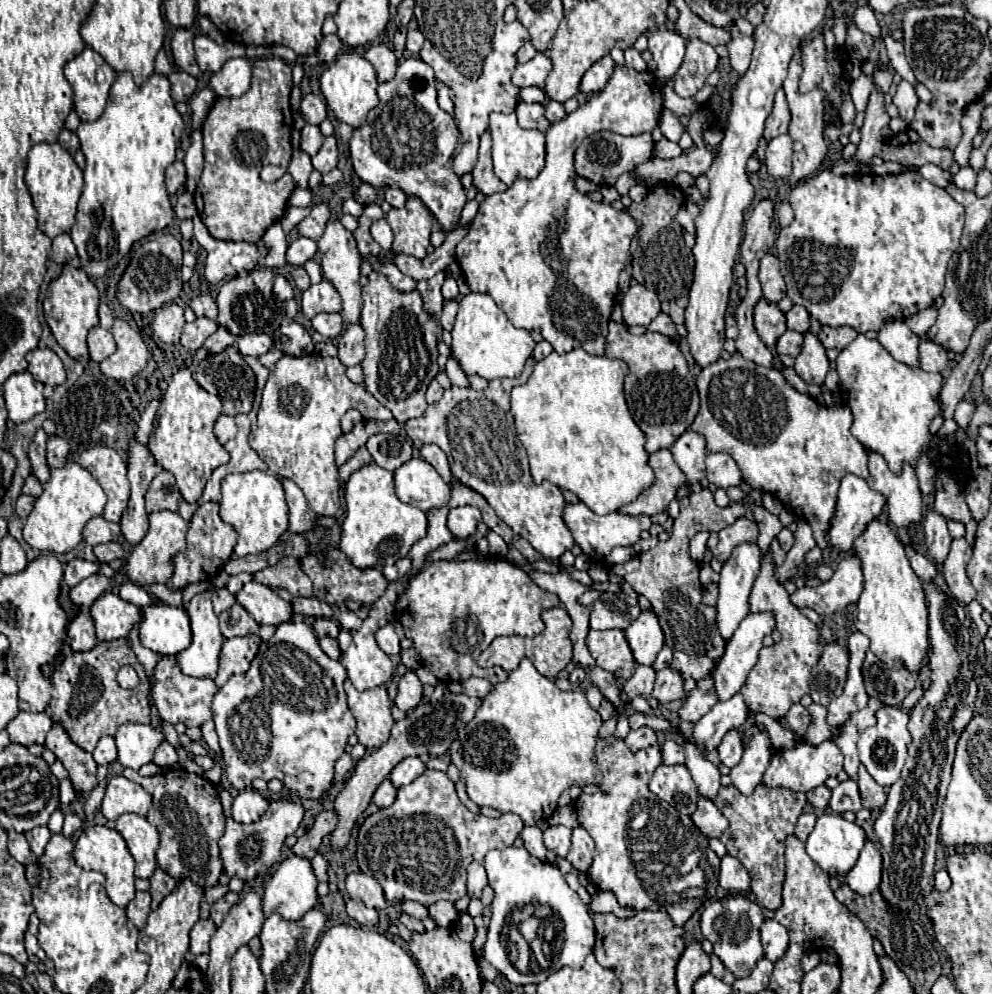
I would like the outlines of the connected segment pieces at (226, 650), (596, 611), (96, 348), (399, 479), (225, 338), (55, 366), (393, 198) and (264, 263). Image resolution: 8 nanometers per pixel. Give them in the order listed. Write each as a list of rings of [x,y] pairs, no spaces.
[[[250,635],[250,637],[236,637],[236,639],[226,639],[222,643],[222,653],[220,653],[220,669],[218,669],[218,677],[216,687],[220,689],[232,675],[236,673],[246,673],[256,651],[260,645],[260,637],[258,635]]]
[[[606,591],[590,611],[589,625],[593,630],[628,629],[628,625],[642,613],[638,599],[626,593]]]
[[[92,327],[88,331],[88,355],[92,361],[100,363],[104,361],[108,355],[112,355],[116,351],[116,343],[110,331],[102,329],[102,327]]]
[[[412,457],[394,471],[396,495],[402,503],[430,511],[442,507],[450,499],[450,485],[440,473],[420,457]]]
[[[218,327],[218,331],[204,341],[204,347],[212,353],[222,353],[226,347],[232,345],[232,341],[236,341],[236,337],[232,337],[232,333],[228,333],[228,329]]]
[[[44,347],[44,349],[34,349],[32,353],[26,355],[28,359],[28,371],[34,375],[36,381],[44,383],[44,385],[62,385],[66,381],[66,371],[64,365],[60,361],[60,357]]]
[[[390,187],[390,189],[386,191],[386,201],[388,201],[392,207],[404,207],[406,199],[408,199],[408,195],[406,195],[402,189],[398,189],[398,187]]]
[[[278,221],[272,227],[268,227],[268,231],[262,235],[262,239],[256,245],[268,249],[268,253],[258,261],[260,267],[274,269],[278,265],[286,265],[288,239],[286,239],[286,233],[282,231],[282,225]]]

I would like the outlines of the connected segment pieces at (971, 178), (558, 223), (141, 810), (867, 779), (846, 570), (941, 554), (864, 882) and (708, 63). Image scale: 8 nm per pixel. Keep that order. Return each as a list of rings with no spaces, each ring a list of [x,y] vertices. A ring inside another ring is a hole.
[[[962,167],[956,175],[954,175],[954,185],[960,189],[968,189],[972,191],[976,185],[976,171],[972,167]]]
[[[616,67],[606,89],[580,105],[566,119],[552,123],[546,133],[546,165],[534,179],[516,179],[504,193],[494,193],[480,203],[478,215],[468,235],[458,243],[456,257],[470,291],[488,293],[506,313],[512,325],[540,331],[542,337],[564,355],[576,347],[590,355],[604,355],[608,321],[618,293],[618,275],[628,263],[630,241],[638,231],[636,221],[612,205],[595,202],[578,193],[574,187],[574,151],[580,141],[596,131],[612,131],[618,135],[640,135],[658,125],[662,111],[662,85],[650,71],[638,73],[628,67]]]
[[[116,775],[108,781],[106,795],[102,801],[102,815],[114,823],[124,813],[136,813],[146,817],[152,805],[150,793],[146,793],[138,783],[128,781],[122,775]]]
[[[864,765],[858,769],[858,787],[860,787],[862,805],[866,809],[880,809],[880,807],[884,807],[886,791],[868,775]]]
[[[848,555],[838,563],[830,581],[824,581],[820,585],[806,585],[798,589],[790,599],[798,609],[810,607],[818,615],[830,615],[850,603],[856,603],[862,589],[864,577],[860,573],[860,561]]]
[[[928,511],[924,519],[924,535],[926,535],[924,541],[926,541],[928,557],[938,565],[944,563],[950,543],[952,543],[952,537],[946,527],[946,519],[936,511]]]
[[[866,841],[864,849],[860,851],[860,857],[852,871],[846,875],[846,883],[854,893],[860,893],[862,897],[872,895],[880,885],[882,875],[882,855],[880,847],[874,841]]]
[[[690,39],[686,43],[686,55],[682,67],[674,77],[674,91],[680,97],[694,95],[704,85],[708,75],[716,69],[716,65],[718,65],[718,53],[714,51],[714,47],[700,39]]]

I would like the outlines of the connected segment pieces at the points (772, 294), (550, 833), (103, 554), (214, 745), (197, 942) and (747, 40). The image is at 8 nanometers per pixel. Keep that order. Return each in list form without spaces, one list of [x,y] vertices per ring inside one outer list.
[[[766,253],[760,261],[760,273],[758,273],[760,285],[762,285],[762,297],[766,301],[778,303],[784,293],[786,293],[786,285],[778,267],[778,259],[772,253]]]
[[[556,825],[556,827],[548,827],[544,831],[544,845],[554,851],[558,857],[564,857],[570,849],[570,829]]]
[[[102,543],[102,545],[94,547],[94,555],[98,557],[100,563],[110,563],[114,559],[120,559],[122,553],[124,551],[122,551],[120,543]]]
[[[212,719],[204,721],[204,725],[202,725],[202,739],[204,739],[204,743],[208,745],[208,749],[214,753],[214,757],[216,757],[218,761],[222,761],[222,753],[220,753],[220,745],[218,745],[218,737],[216,737],[214,721],[212,721]]]
[[[200,919],[190,931],[190,953],[192,955],[208,953],[208,943],[214,931],[216,931],[216,925],[212,919]]]
[[[734,23],[728,25],[728,31],[732,33],[732,41],[728,43],[730,63],[732,63],[732,67],[742,75],[742,73],[748,69],[748,65],[750,65],[750,57],[752,57],[754,41],[752,41],[752,37],[742,35]]]

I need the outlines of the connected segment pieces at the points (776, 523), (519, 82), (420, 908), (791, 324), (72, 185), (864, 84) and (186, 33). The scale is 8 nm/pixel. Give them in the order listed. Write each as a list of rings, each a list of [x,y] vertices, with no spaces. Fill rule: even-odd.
[[[746,497],[746,501],[750,503],[750,511],[752,511],[752,515],[754,515],[754,519],[756,519],[758,527],[760,527],[758,547],[762,549],[762,555],[764,555],[770,549],[770,541],[782,531],[782,523],[778,516],[772,515],[770,511],[766,511],[766,509],[762,509],[758,505],[754,505],[754,501],[750,497]]]
[[[538,53],[528,63],[522,63],[516,67],[516,71],[512,75],[512,83],[516,87],[530,87],[532,85],[532,87],[544,89],[544,81],[550,71],[552,71],[550,59],[544,53]]]
[[[404,901],[402,903],[402,909],[410,915],[410,917],[416,917],[416,919],[426,919],[428,917],[428,909],[420,903],[414,903],[414,901]]]
[[[794,305],[788,313],[786,313],[786,321],[788,321],[788,329],[792,331],[800,331],[800,333],[806,333],[808,327],[810,327],[810,315],[804,307],[800,305]]]
[[[40,143],[30,149],[28,153],[28,167],[26,167],[26,177],[24,177],[28,191],[32,195],[34,207],[38,211],[38,227],[42,233],[46,233],[50,239],[56,235],[70,231],[74,225],[74,215],[76,215],[76,203],[82,193],[82,171],[74,163],[72,155],[60,147],[60,143]]]
[[[862,73],[856,81],[850,83],[850,95],[852,95],[856,111],[864,111],[866,109],[868,95],[872,93],[872,89],[874,89],[874,81],[866,73]]]
[[[178,29],[172,37],[172,55],[174,55],[174,63],[178,69],[194,77],[200,77],[200,69],[194,59],[192,41],[194,41],[194,33],[190,29]]]

